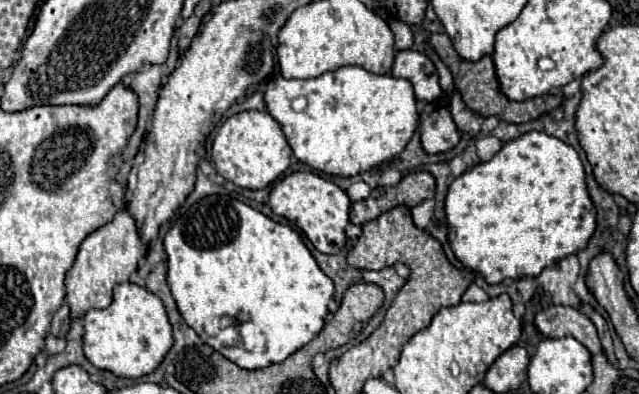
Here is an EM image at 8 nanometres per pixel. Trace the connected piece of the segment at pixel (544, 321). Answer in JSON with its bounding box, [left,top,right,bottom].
[535,306,603,354]

